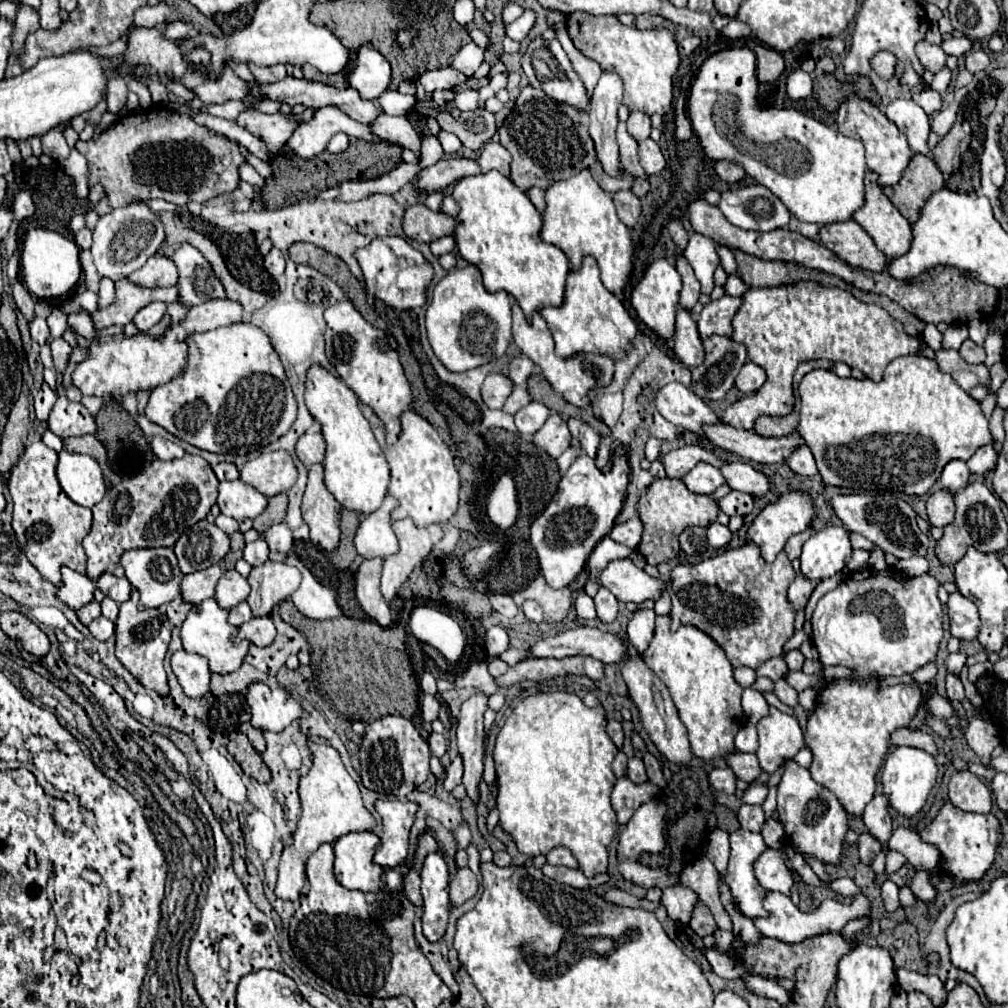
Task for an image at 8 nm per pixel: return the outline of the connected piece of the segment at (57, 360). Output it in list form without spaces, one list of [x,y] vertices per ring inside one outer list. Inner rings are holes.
[[[60,336],[60,338],[54,338],[52,340],[52,356],[54,356],[54,366],[56,366],[56,376],[58,376],[58,382],[62,382],[62,370],[66,366],[66,358],[70,354],[70,344]]]

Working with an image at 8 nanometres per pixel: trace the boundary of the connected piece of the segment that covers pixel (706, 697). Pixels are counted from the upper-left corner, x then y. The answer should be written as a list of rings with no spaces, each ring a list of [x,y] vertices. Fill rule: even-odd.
[[[656,616],[656,632],[642,658],[668,686],[680,712],[680,720],[688,730],[692,752],[706,762],[728,754],[728,750],[732,750],[734,736],[744,722],[740,708],[742,688],[734,682],[732,664],[724,650],[720,650],[718,642],[698,628],[678,628],[672,632],[670,616]]]

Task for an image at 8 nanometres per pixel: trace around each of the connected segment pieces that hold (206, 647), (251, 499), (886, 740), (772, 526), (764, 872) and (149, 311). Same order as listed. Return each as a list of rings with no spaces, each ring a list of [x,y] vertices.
[[[210,598],[210,600],[204,600],[204,602],[192,606],[190,614],[186,616],[186,620],[182,624],[184,650],[198,654],[198,656],[204,656],[214,674],[230,674],[230,672],[238,670],[242,666],[244,656],[248,654],[248,646],[250,646],[248,640],[244,640],[240,644],[234,642],[238,630],[236,630],[236,626],[228,626],[226,616],[228,616],[228,612],[220,610],[216,600]]]
[[[232,480],[232,482],[220,482],[218,488],[218,506],[222,510],[222,514],[236,518],[238,522],[242,522],[244,518],[256,518],[258,514],[262,514],[264,506],[268,504],[268,498],[262,496],[256,488],[240,482],[240,480]]]
[[[851,677],[822,686],[804,734],[806,748],[814,756],[808,768],[812,778],[828,788],[846,812],[862,818],[864,806],[874,798],[876,774],[892,746],[892,732],[908,726],[920,704],[922,694],[918,686],[896,684],[882,688],[877,680],[859,683],[851,681]]]
[[[790,490],[790,492],[784,492],[778,496],[776,502],[770,502],[762,508],[762,512],[754,518],[754,522],[748,526],[746,530],[746,540],[756,544],[760,548],[760,556],[764,558],[766,564],[772,564],[776,554],[786,546],[788,538],[798,534],[798,532],[804,532],[804,530],[810,530],[812,528],[812,520],[814,520],[814,500],[810,494],[806,492],[800,492],[800,490]]]
[[[768,848],[756,862],[754,862],[754,876],[764,890],[776,890],[782,894],[790,894],[792,876],[786,868],[780,850]]]
[[[150,302],[148,306],[144,306],[136,316],[134,316],[134,324],[138,330],[150,330],[156,322],[162,320],[166,312],[166,304],[164,302]]]

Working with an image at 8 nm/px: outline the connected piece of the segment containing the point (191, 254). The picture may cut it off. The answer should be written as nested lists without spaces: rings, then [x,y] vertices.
[[[180,244],[180,248],[172,256],[180,280],[178,280],[178,292],[180,292],[180,304],[186,308],[192,308],[196,304],[226,298],[222,282],[216,278],[212,266],[208,260],[190,244]]]

